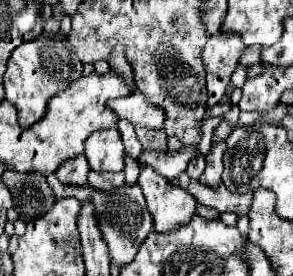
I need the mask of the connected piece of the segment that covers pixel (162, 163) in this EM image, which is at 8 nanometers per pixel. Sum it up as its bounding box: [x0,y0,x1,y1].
[139,145,197,179]

